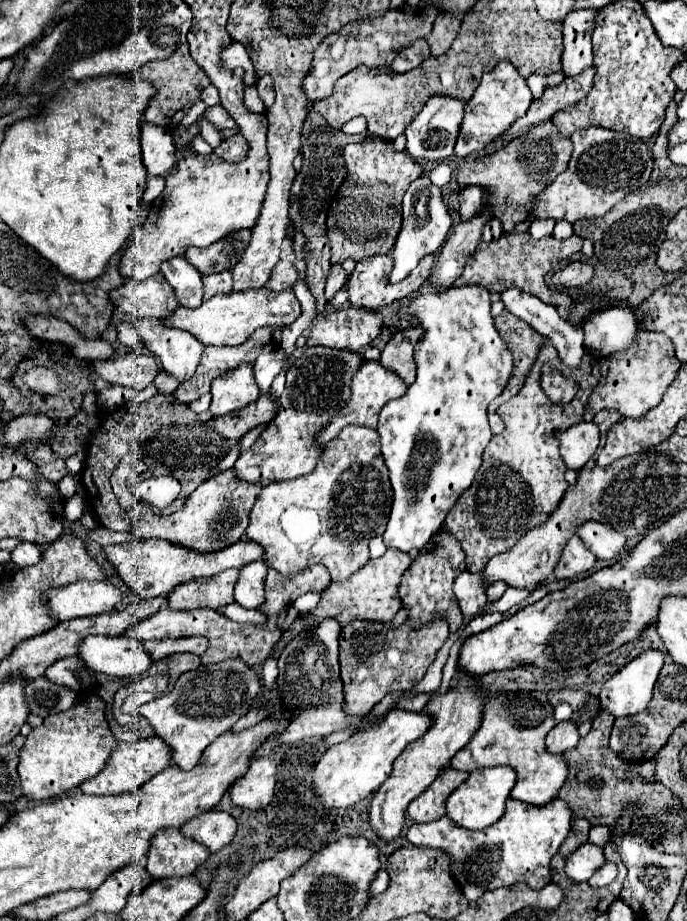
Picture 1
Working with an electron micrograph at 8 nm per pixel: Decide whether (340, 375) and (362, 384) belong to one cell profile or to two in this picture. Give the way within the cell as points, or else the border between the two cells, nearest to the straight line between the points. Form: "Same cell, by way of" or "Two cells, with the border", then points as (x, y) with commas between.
Two cells, with the border (324, 428), (336, 415), (341, 413), (341, 410), (345, 409), (347, 402), (351, 399), (351, 382), (365, 361)

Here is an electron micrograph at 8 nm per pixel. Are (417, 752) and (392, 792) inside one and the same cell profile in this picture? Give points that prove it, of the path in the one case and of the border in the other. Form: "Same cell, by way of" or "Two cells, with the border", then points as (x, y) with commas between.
Same cell, by way of (408, 775)

